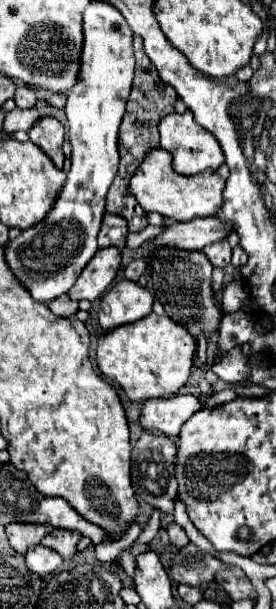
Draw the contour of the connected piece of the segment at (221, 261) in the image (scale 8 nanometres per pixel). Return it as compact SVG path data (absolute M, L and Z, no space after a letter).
M227 240L215 242L215 244L211 244L211 246L205 246L203 252L207 254L207 258L211 260L213 266L225 268L225 266L229 266L229 262L231 262L231 246L229 246Z

